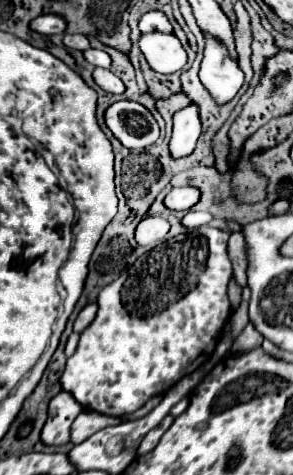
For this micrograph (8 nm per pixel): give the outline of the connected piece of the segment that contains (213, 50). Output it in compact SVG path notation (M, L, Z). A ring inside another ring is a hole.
M207 32L203 36L205 36L205 58L201 62L199 78L209 88L213 98L219 104L223 104L239 92L243 84L243 72L237 66L237 60L231 58L227 46L217 36L211 36Z

